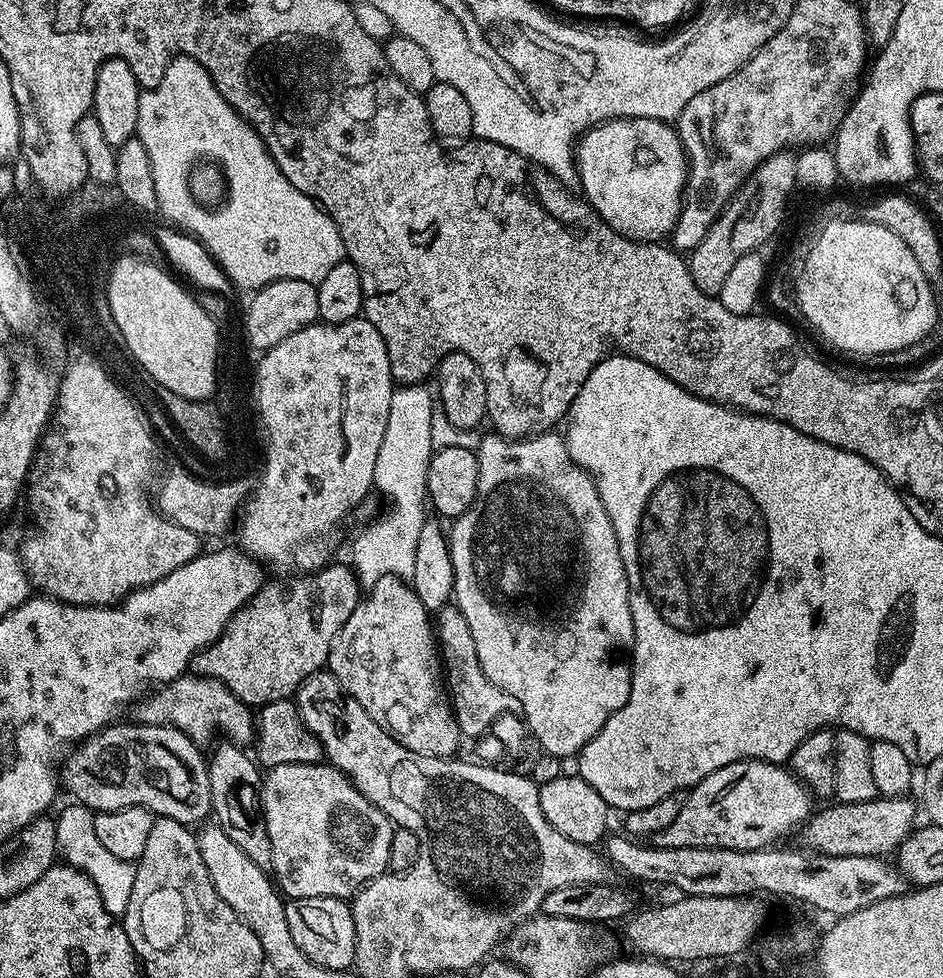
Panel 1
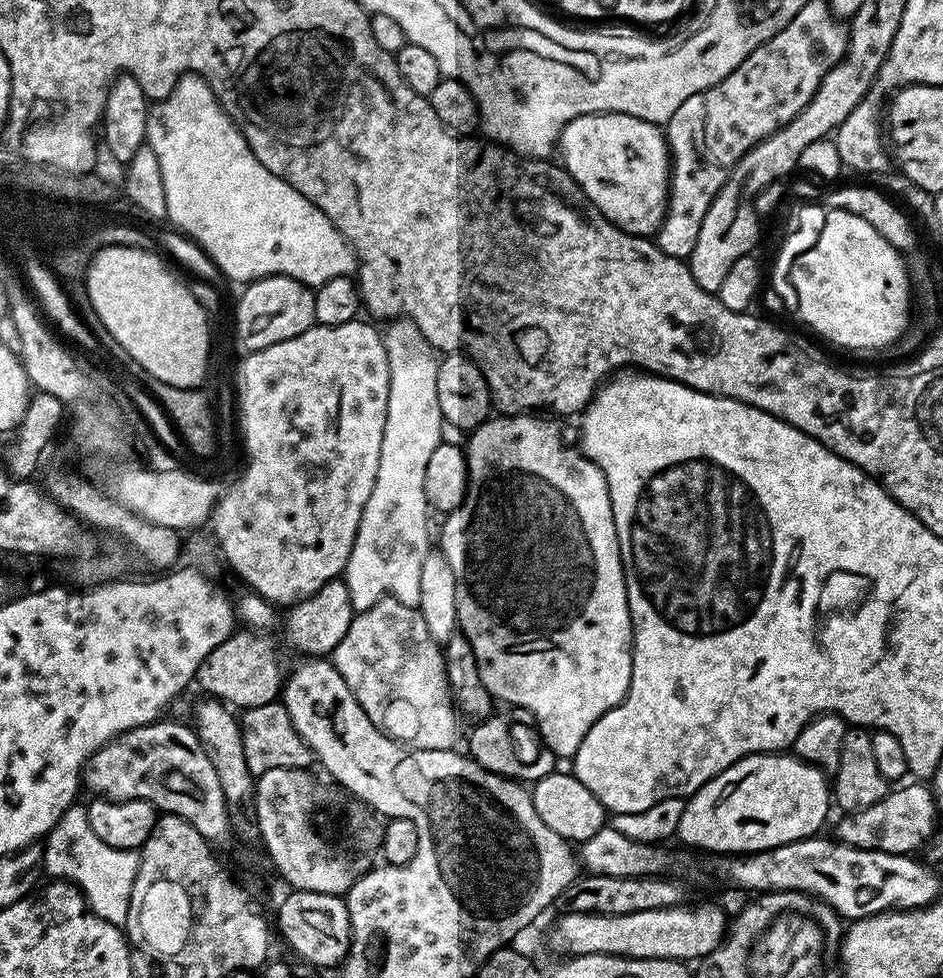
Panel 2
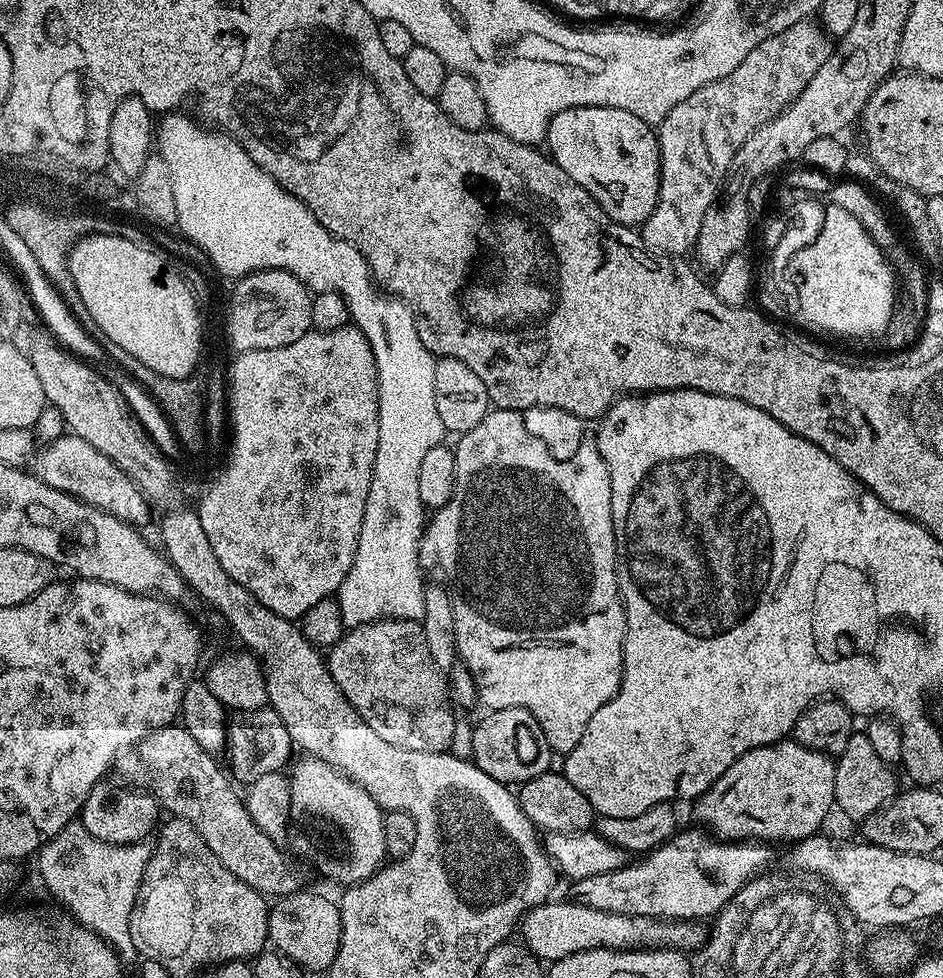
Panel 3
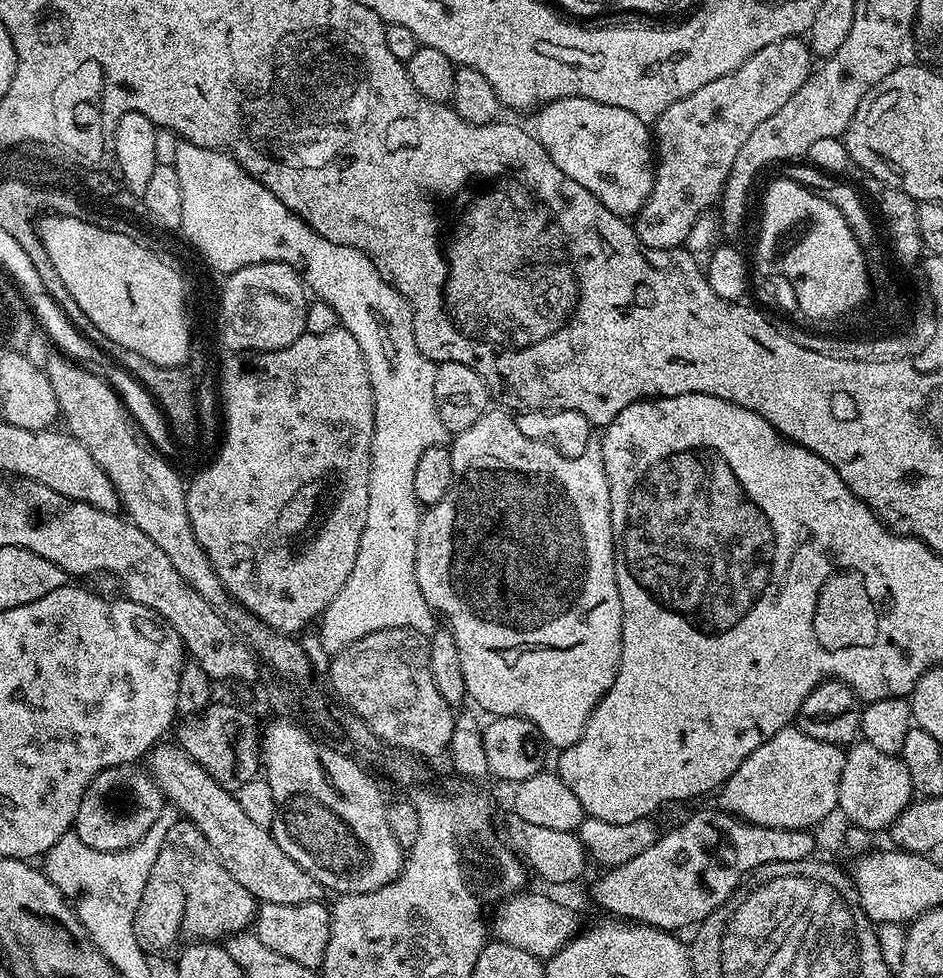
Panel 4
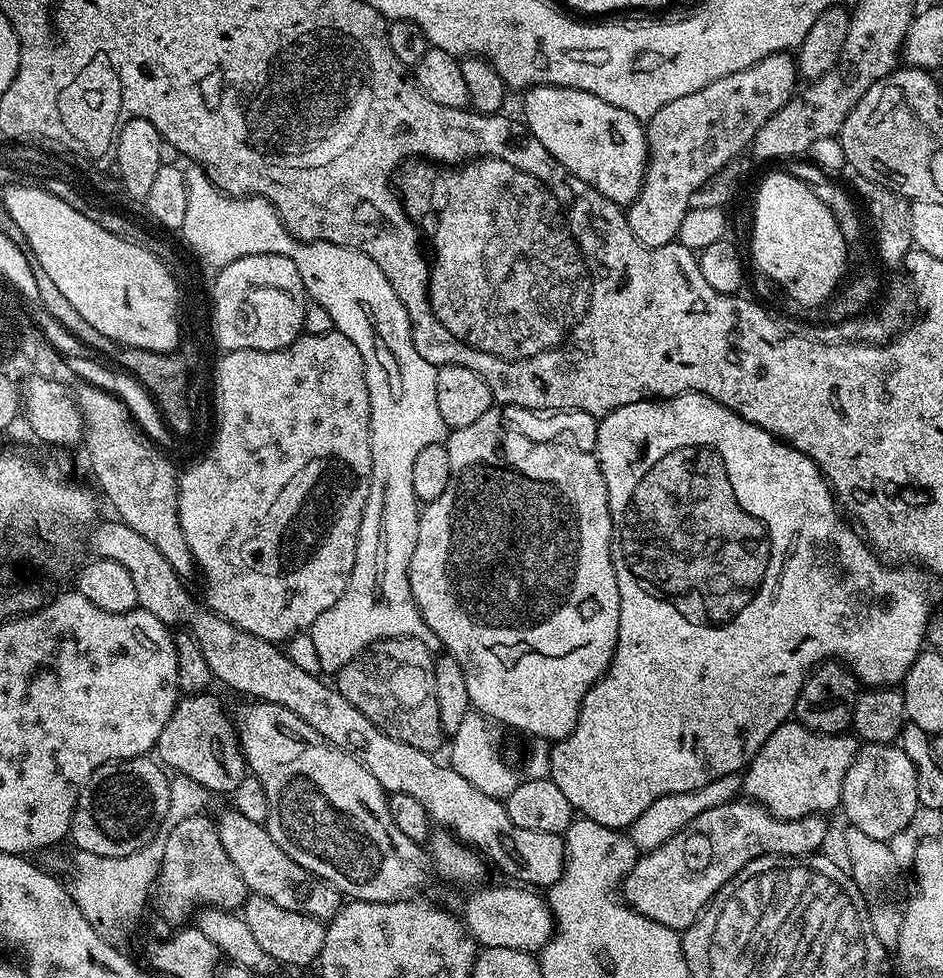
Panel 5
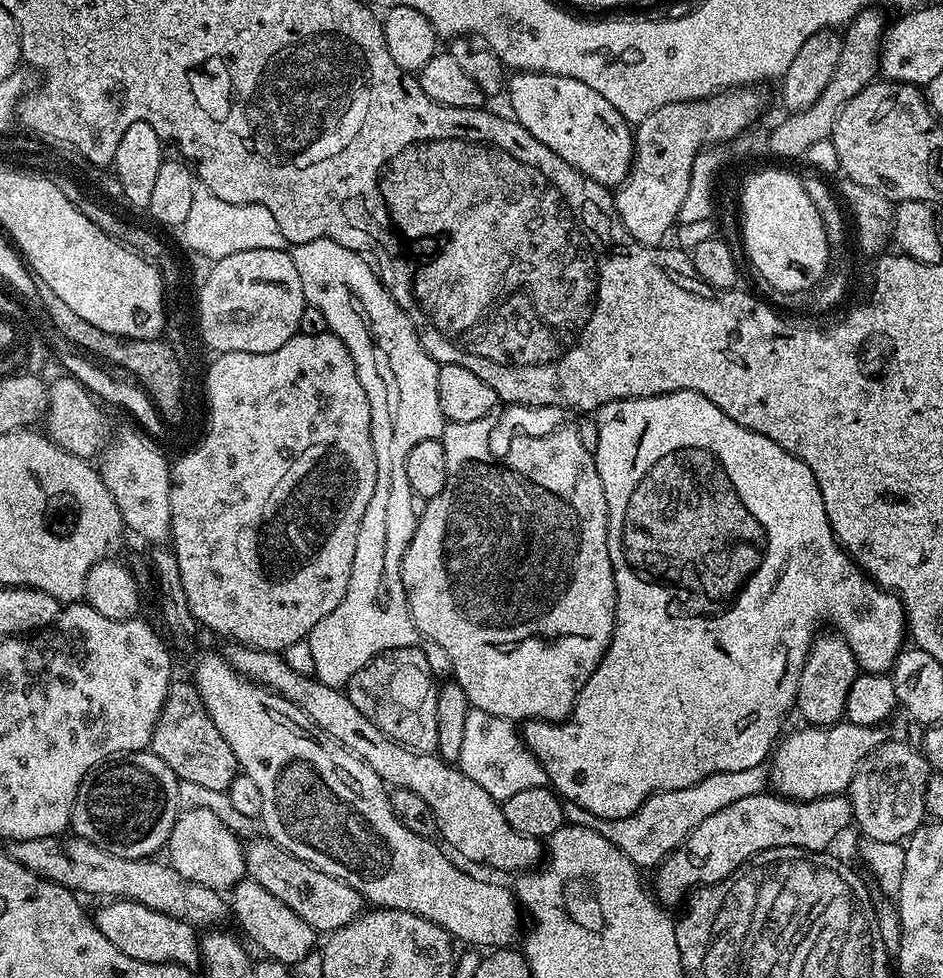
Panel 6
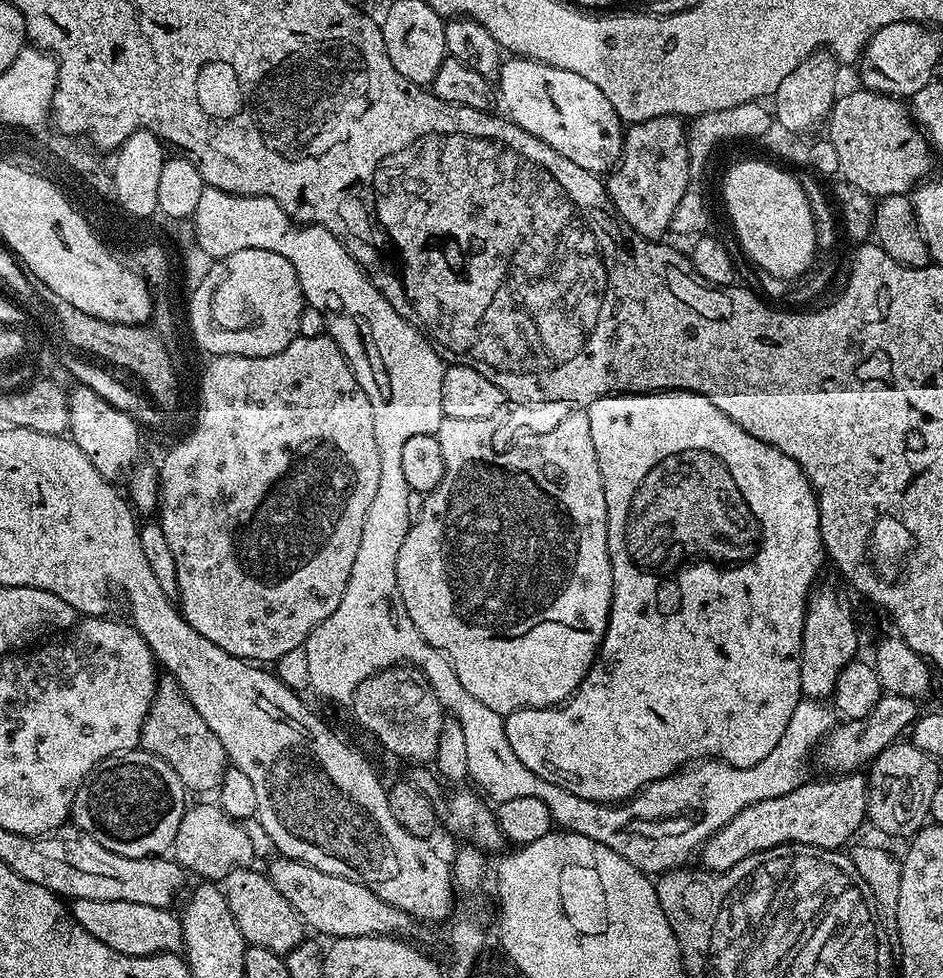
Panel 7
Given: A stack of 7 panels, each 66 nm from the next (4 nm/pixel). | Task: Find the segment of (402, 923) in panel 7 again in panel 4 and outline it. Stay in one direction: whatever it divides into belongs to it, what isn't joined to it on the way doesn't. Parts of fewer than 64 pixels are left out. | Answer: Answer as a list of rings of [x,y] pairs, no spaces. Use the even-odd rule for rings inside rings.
[[[175,743],[157,744],[146,757],[146,771],[152,775],[152,780],[160,787],[165,801],[180,809],[183,819],[191,820],[198,826],[198,830],[202,830],[206,842],[210,842],[222,866],[230,870],[234,882],[246,886],[246,890],[250,890],[252,897],[260,904],[301,904],[325,899],[326,889],[312,877],[311,872],[302,870],[302,866],[298,866],[298,862],[294,862],[290,854],[282,851],[282,846],[274,842],[269,829],[250,822],[249,816],[242,811],[242,806],[236,801],[235,795],[227,792],[222,786],[218,786],[218,782],[214,782],[214,778],[210,778],[210,774],[202,766],[198,766],[198,762],[194,762],[194,758],[190,758],[190,754],[186,754]]]

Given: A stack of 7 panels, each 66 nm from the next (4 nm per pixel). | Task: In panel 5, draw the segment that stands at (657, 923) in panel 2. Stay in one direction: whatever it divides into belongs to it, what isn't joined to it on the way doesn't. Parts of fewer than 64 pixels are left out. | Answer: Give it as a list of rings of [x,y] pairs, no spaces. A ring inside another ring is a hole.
[[[504,882],[501,888],[484,887],[469,891],[472,893],[464,900],[462,919],[472,939],[481,949],[509,948],[539,953],[548,944],[554,931],[552,912],[545,897],[531,887],[513,886],[508,882]]]

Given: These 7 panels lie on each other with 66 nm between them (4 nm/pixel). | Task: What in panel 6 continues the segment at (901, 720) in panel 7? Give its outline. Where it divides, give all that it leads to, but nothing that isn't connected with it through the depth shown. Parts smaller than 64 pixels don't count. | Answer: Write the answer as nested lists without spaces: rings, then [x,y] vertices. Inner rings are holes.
[[[841,722],[830,724],[827,728],[800,727],[804,728],[789,736],[787,733],[775,745],[774,759],[771,761],[771,787],[789,800],[816,800],[847,793],[854,774],[858,774],[858,766],[886,739],[886,733],[883,732],[885,729],[880,726],[871,728]]]

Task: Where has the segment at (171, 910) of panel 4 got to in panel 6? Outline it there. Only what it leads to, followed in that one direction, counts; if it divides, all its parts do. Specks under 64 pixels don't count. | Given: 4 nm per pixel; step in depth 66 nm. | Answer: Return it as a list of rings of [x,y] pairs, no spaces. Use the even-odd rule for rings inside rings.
[[[185,808],[170,830],[166,845],[167,863],[174,871],[182,874],[195,884],[201,884],[221,894],[227,893],[239,880],[245,879],[244,844],[241,837],[235,836],[230,829],[214,814],[205,808]]]

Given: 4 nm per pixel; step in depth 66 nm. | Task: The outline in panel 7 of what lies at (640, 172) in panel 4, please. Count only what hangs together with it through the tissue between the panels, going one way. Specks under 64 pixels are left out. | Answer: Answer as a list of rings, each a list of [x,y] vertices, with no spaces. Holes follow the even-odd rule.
[[[512,56],[500,65],[498,100],[501,105],[504,103],[507,119],[546,142],[550,150],[558,150],[562,158],[570,158],[570,162],[582,166],[582,170],[607,174],[619,164],[625,125],[610,98],[594,82],[586,82],[582,74]]]

